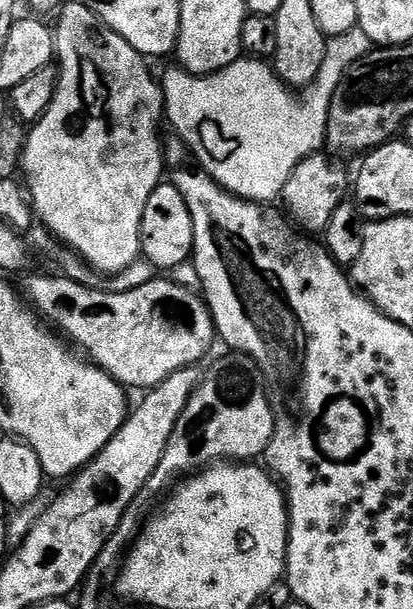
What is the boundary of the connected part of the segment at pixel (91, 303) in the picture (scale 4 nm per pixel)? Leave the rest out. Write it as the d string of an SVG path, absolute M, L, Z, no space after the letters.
M46 274L46 276L30 277L25 282L24 288L22 287L22 292L27 303L61 337L71 341L91 363L113 376L119 384L124 385L125 389L151 390L166 382L170 374L199 365L201 363L199 360L211 350L212 340L217 339L216 323L212 321L208 305L195 291L183 288L172 278L156 279L149 278L145 285L114 290L118 292L103 292L100 288L90 288L94 286L89 286L87 283L79 284L65 277Z

